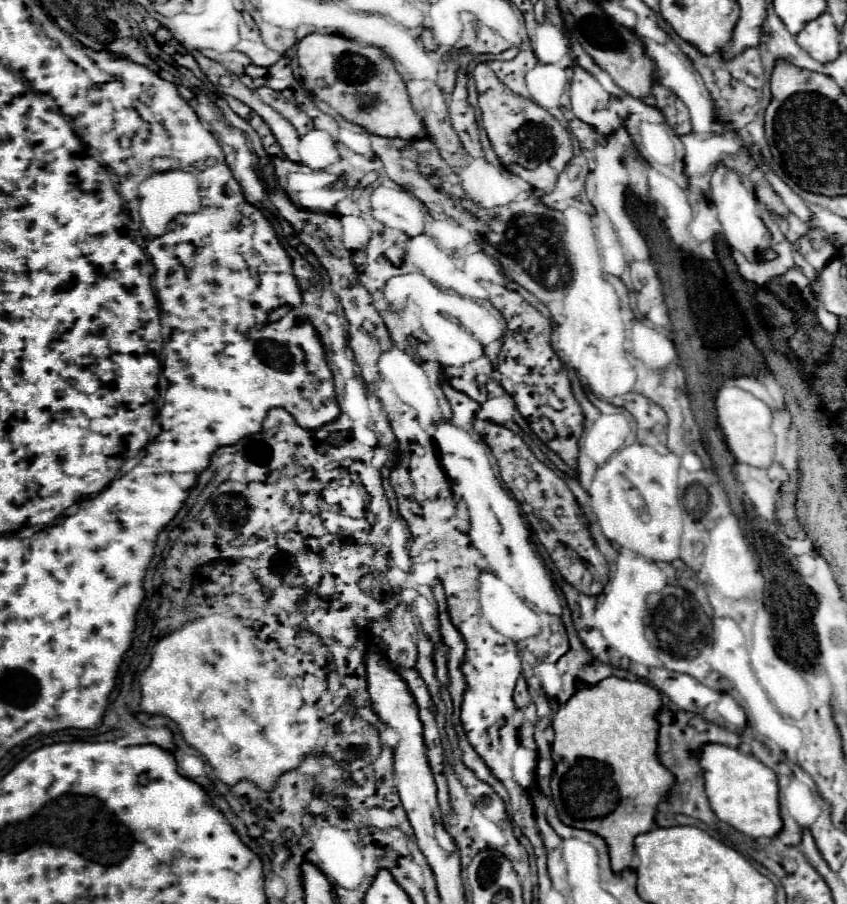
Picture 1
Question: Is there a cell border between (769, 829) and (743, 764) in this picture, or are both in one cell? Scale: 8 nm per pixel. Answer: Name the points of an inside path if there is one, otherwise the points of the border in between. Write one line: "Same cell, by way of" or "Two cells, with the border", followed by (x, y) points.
Same cell, by way of (772, 820), (756, 777)

